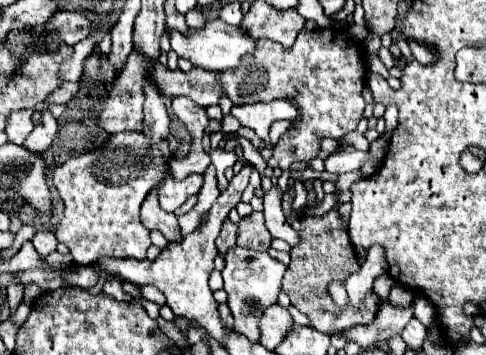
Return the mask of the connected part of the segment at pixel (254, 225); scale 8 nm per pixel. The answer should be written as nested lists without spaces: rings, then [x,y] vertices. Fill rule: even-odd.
[[[253,211],[251,215],[239,221],[239,235],[237,245],[247,247],[253,251],[267,251],[272,242],[272,237],[265,227],[265,217],[261,211]]]

